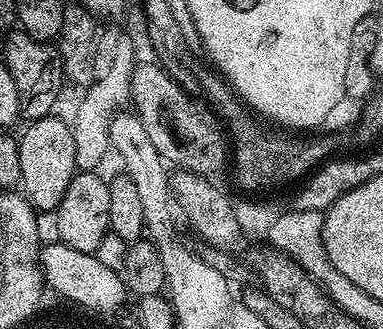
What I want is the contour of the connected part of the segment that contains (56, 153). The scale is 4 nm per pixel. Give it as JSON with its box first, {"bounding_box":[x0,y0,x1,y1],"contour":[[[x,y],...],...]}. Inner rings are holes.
{"bounding_box":[19,117,77,212],"contour":[[[55,117],[34,119],[28,125],[31,127],[19,138],[19,178],[23,181],[21,193],[39,212],[43,212],[43,210],[54,212],[59,207],[65,196],[65,188],[69,188],[69,184],[77,172],[74,160],[74,133],[66,121],[63,123],[61,119]]]}

